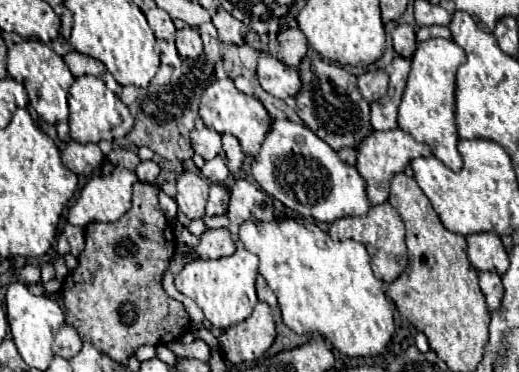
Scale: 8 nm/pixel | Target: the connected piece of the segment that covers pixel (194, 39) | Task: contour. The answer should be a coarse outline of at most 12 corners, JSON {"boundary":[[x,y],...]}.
{"boundary":[[196,28],[176,32],[176,48],[182,58],[202,54],[202,38]]}

